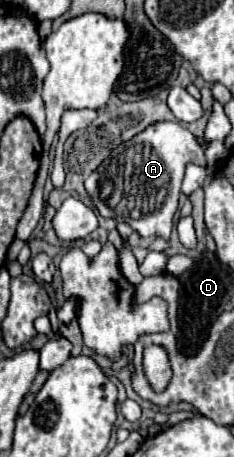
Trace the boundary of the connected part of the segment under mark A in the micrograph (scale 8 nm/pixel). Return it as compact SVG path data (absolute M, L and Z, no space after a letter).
M154 122L128 142L116 146L112 154L86 180L86 190L106 218L130 224L142 236L162 236L170 240L172 218L178 210L178 194L188 162L206 166L204 148L180 122Z

